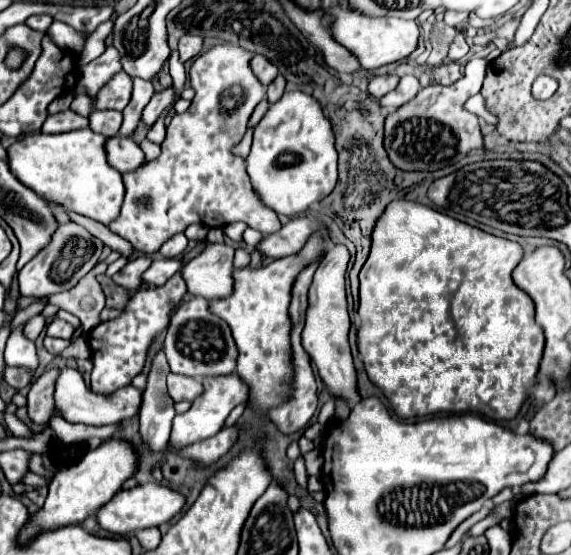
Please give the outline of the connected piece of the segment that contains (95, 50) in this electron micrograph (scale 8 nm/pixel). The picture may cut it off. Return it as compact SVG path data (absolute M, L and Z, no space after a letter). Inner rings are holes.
M107 20L101 26L97 26L97 30L89 36L89 40L87 40L87 44L85 44L85 48L83 48L80 54L80 65L87 65L92 60L95 60L99 54L105 52L105 38L109 36L111 28L113 28L111 20Z

